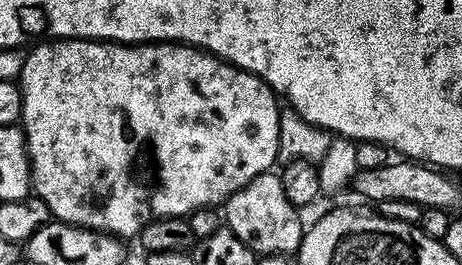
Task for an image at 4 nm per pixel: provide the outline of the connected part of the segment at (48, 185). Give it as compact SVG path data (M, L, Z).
M87 37L44 39L24 53L18 84L22 94L19 124L24 131L28 161L32 165L31 188L35 196L44 200L49 214L65 225L95 229L97 233L121 239L135 238L144 230L144 226L157 219L184 219L203 210L223 206L228 198L250 184L255 177L269 172L273 168L272 164L277 164L280 155L279 115L282 109L280 105L276 106L277 94L258 75L238 69L229 61L223 61L216 54L194 45L182 45L178 41L121 43Z

